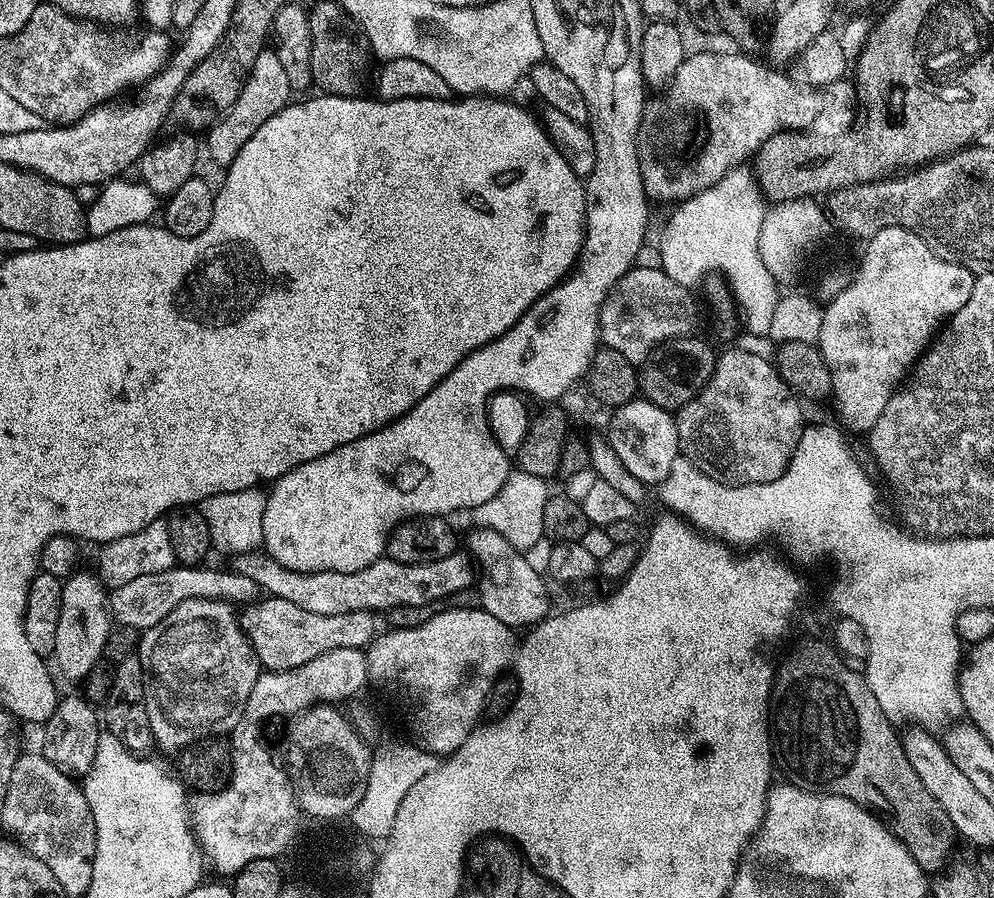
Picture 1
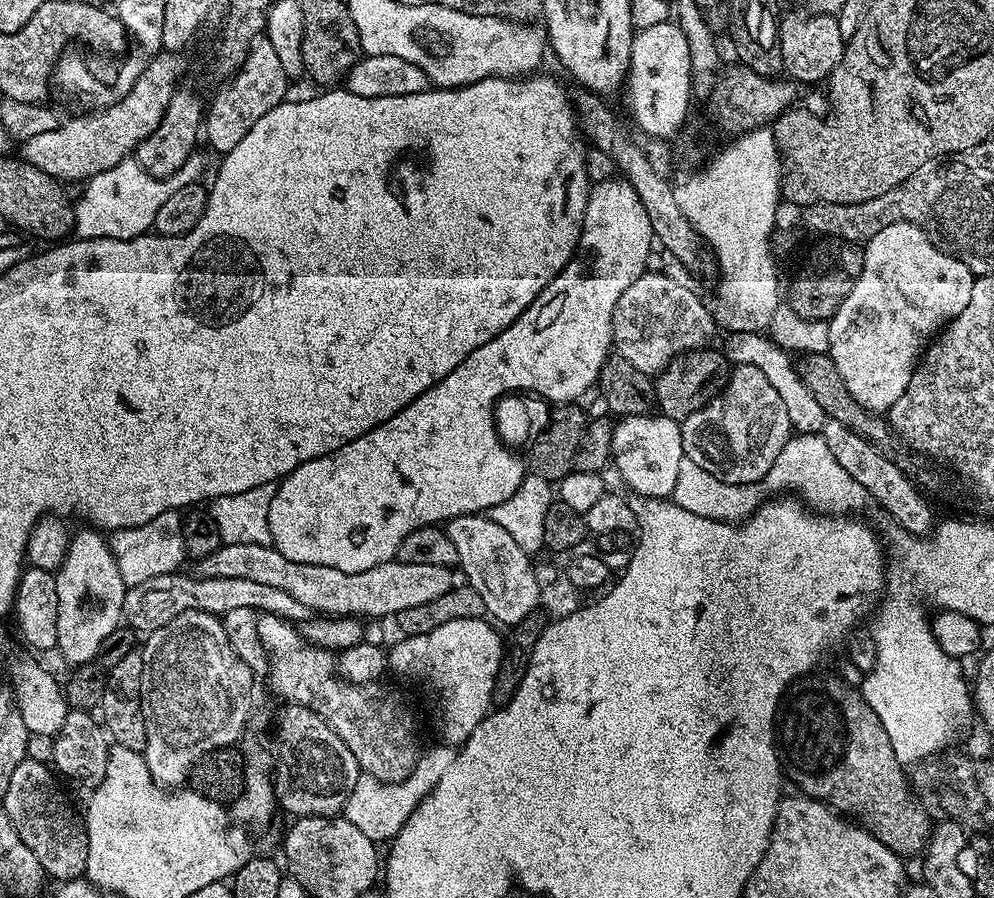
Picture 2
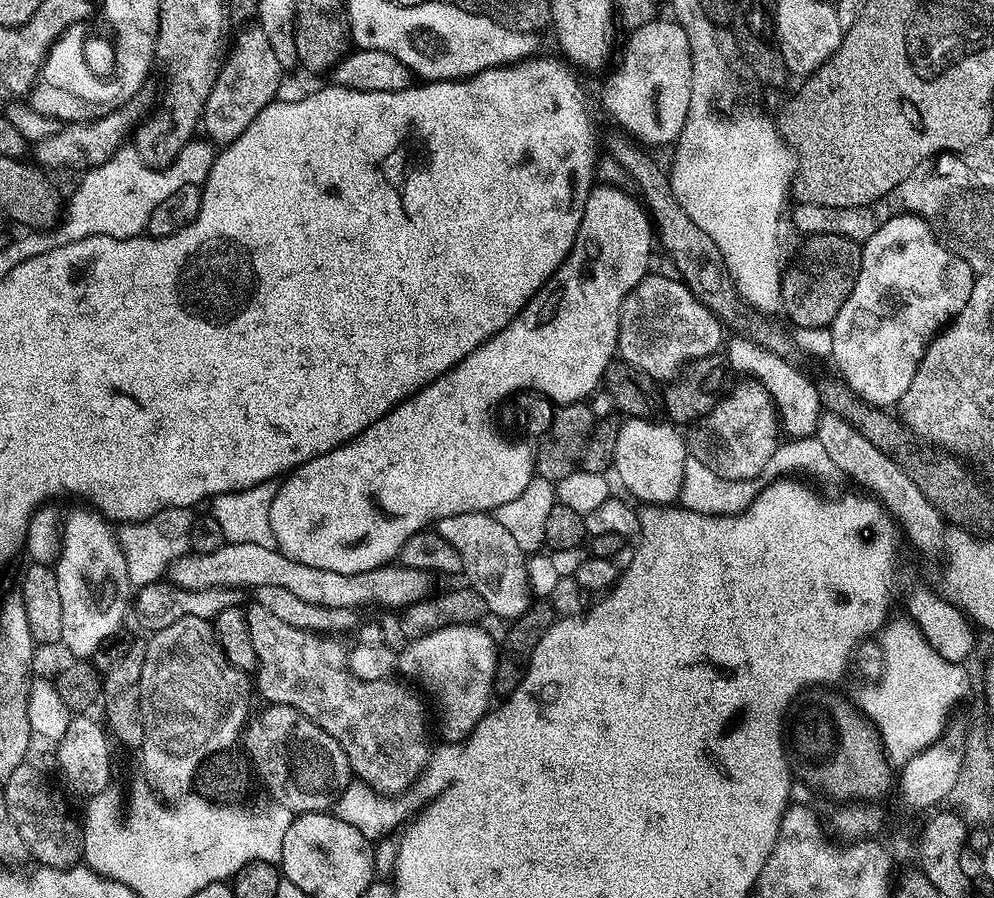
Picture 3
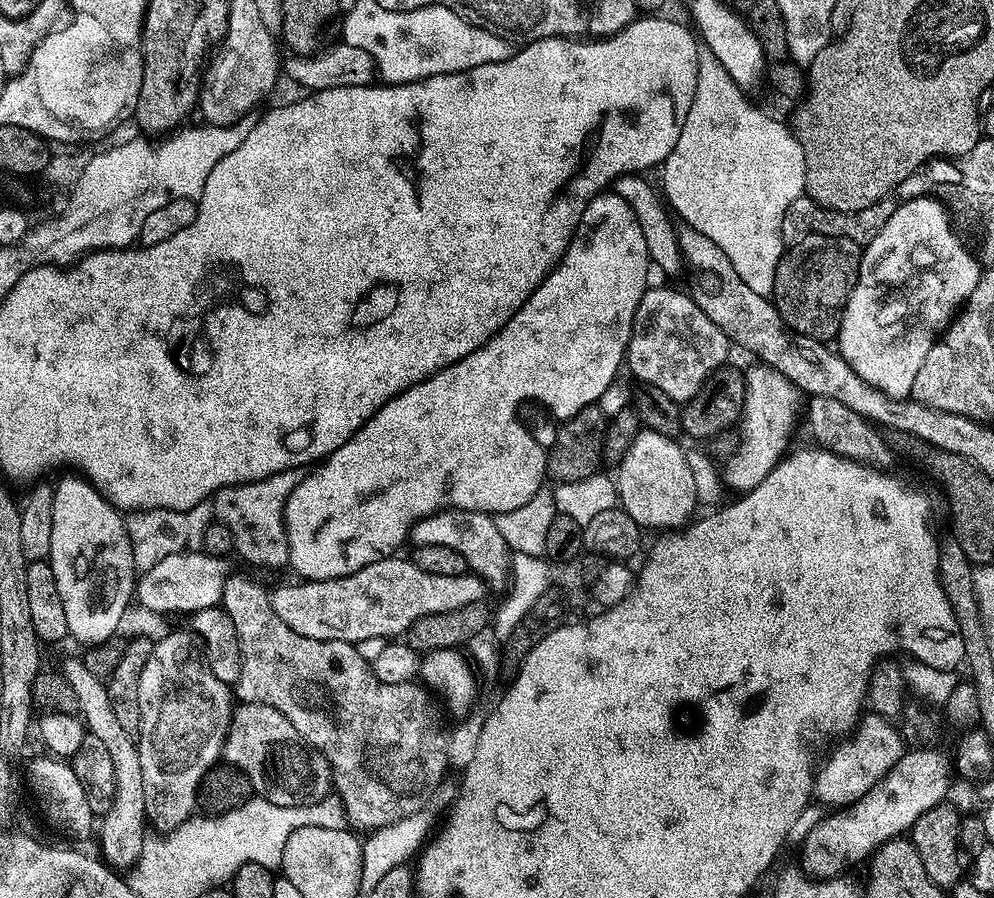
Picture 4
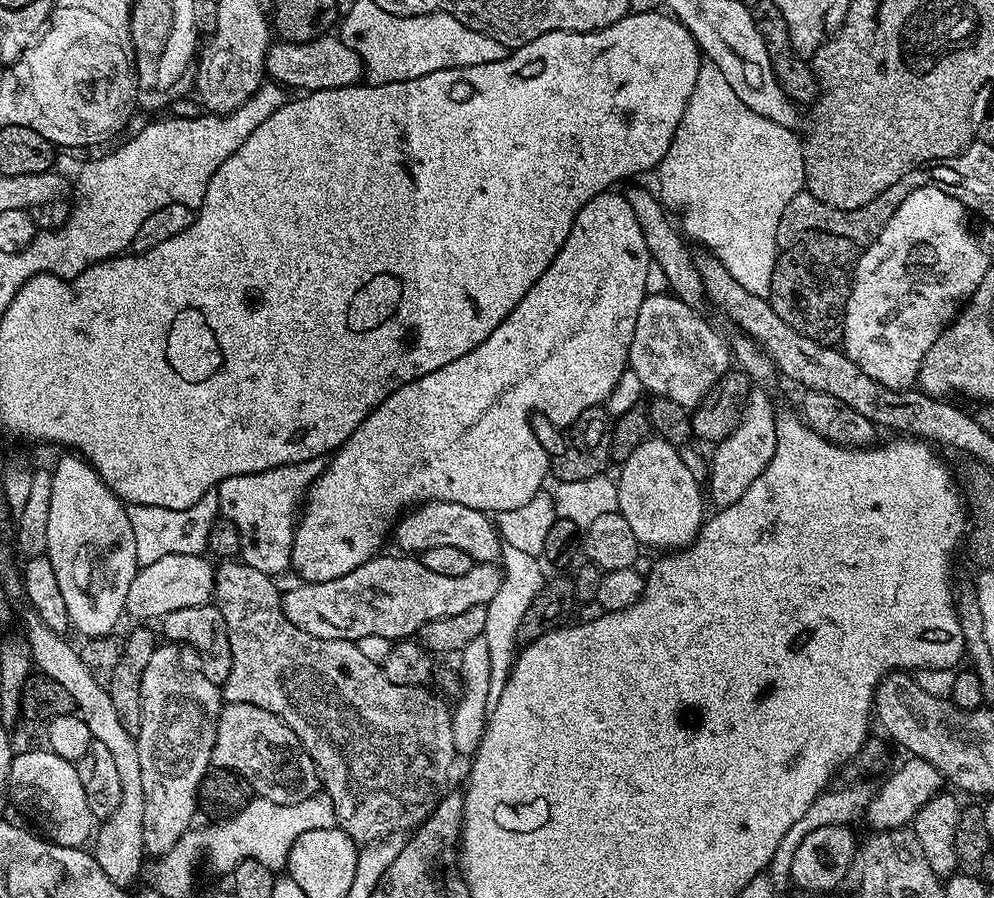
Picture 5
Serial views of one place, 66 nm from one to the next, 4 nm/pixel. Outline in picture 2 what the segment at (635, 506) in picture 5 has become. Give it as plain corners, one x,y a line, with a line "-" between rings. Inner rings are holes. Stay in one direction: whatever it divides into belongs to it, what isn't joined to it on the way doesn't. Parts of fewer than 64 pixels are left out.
649,414
646,416
626,416
615,421
613,427
611,459
620,471
620,476
632,487
631,491
638,496
671,497
674,482
678,482
678,465
684,460
684,447
680,424
669,416

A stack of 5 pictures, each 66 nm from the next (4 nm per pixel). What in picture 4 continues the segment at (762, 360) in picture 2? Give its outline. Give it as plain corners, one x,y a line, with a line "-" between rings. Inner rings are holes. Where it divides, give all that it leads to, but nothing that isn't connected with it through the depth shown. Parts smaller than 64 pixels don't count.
767,365
745,371
742,451
734,456
731,466
723,468
722,478
729,489
736,492
753,491
777,462
787,453
798,414
802,412
802,393
794,383

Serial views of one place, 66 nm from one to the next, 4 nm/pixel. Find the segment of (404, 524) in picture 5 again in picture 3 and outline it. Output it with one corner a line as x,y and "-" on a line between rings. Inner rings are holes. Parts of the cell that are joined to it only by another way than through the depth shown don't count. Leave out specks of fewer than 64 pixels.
486,512
450,514
450,518
436,521
434,531
446,538
454,550
458,550
458,558
462,558
464,567
463,579
468,579
465,581
471,588
482,594
482,602
486,602
491,615
511,622
523,614
530,603
526,554
502,527
502,522
496,520
495,515

